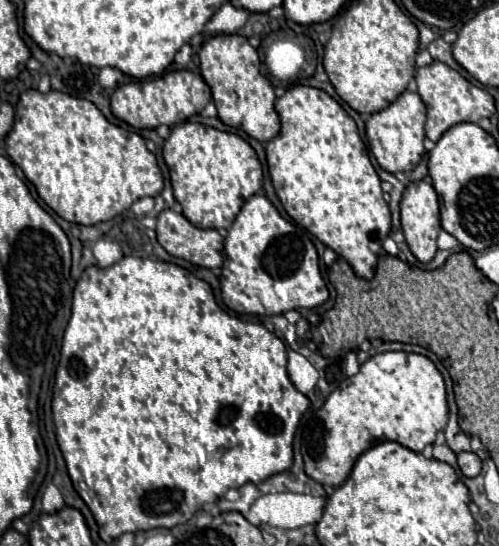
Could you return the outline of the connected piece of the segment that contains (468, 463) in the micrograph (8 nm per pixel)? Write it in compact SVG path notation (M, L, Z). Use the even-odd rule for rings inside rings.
M459 453L457 463L465 477L477 477L481 471L481 459L475 453Z

